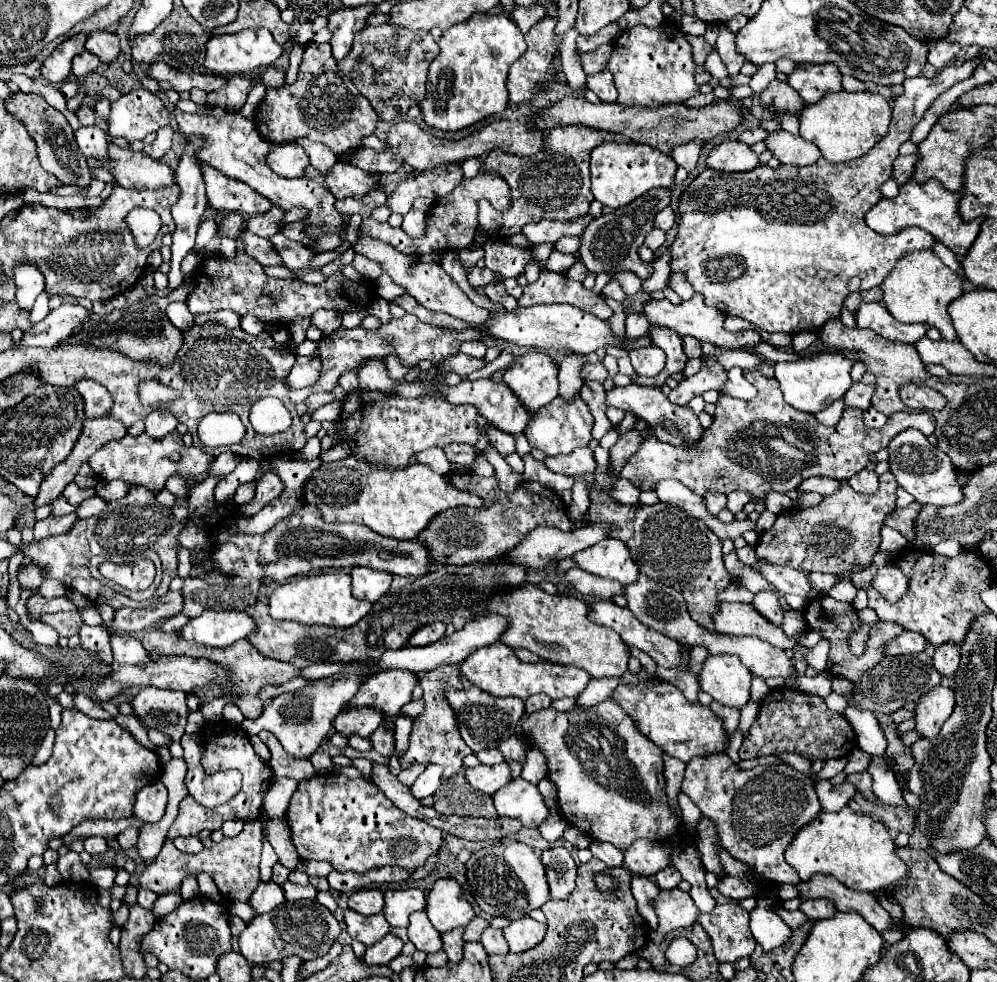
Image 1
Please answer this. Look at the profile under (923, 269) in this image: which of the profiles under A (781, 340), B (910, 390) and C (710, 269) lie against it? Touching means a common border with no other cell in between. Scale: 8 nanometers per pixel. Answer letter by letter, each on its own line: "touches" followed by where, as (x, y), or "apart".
A: apart
B: apart
C: touches (903, 258)

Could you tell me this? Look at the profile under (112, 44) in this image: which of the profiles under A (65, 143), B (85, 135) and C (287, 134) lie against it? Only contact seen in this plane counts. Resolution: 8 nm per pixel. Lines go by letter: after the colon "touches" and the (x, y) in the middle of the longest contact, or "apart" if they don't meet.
A: apart
B: apart
C: apart

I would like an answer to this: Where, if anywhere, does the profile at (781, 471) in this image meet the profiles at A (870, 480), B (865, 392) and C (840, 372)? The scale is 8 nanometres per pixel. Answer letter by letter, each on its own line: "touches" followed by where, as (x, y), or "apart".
A: touches (856, 471)
B: touches (854, 407)
C: touches (787, 401)

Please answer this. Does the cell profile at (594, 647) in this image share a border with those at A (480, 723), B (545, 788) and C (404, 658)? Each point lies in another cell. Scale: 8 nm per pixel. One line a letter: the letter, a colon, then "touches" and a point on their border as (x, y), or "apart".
A: apart
B: apart
C: touches (503, 615)

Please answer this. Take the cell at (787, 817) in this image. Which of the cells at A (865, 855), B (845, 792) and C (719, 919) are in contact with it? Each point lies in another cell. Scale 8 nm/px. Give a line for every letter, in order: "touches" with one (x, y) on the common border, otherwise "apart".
A: touches (791, 842)
B: touches (817, 796)
C: apart

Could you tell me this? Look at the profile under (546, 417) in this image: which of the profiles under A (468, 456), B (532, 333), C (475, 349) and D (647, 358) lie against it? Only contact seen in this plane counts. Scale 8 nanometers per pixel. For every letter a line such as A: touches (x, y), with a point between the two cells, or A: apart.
A: apart
B: apart
C: apart
D: apart

